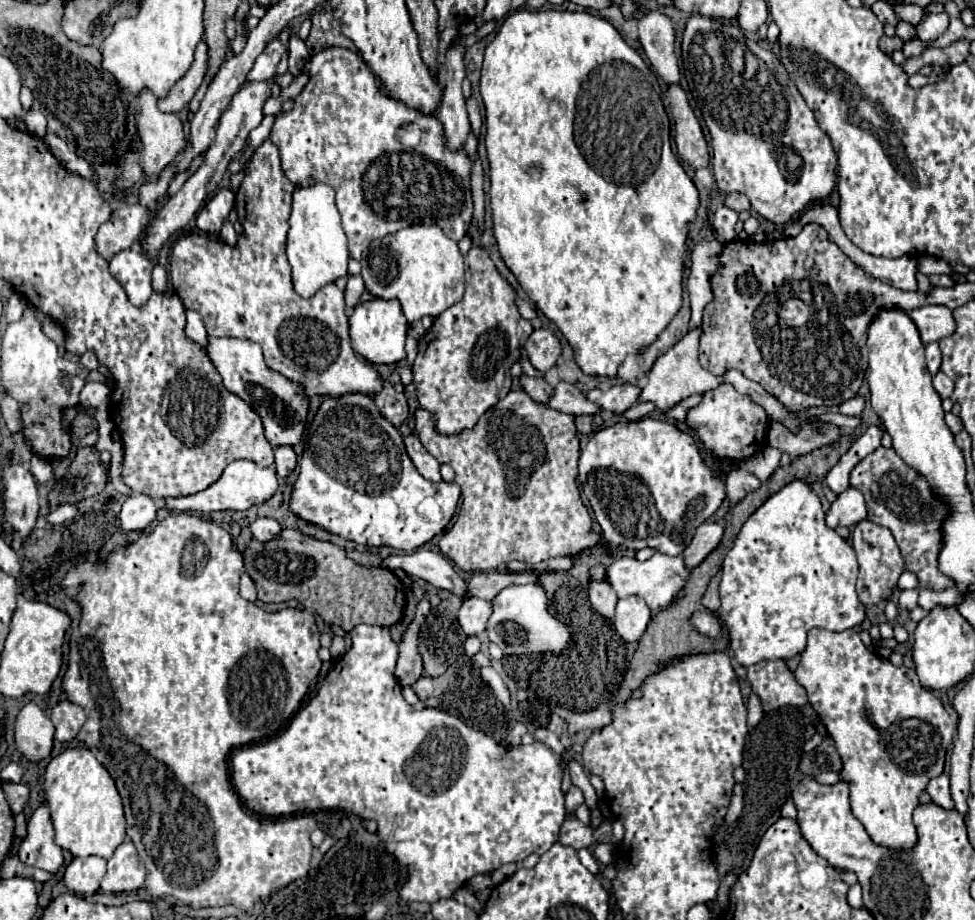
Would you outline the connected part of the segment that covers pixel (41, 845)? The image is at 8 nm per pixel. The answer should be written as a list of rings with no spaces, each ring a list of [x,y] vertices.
[[[42,803],[30,817],[28,835],[20,843],[18,857],[26,865],[44,869],[48,873],[56,873],[62,867],[64,857],[62,849],[54,843],[54,829],[46,803]]]

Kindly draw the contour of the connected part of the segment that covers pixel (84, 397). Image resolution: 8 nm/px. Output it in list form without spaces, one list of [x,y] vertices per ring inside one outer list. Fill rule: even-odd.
[[[90,381],[84,385],[82,393],[80,393],[80,403],[82,405],[92,405],[96,409],[108,409],[108,387],[104,383],[96,383],[96,381]]]

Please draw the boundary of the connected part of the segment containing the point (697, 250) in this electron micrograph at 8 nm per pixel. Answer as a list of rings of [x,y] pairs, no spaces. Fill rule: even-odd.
[[[710,239],[710,241],[698,241],[692,249],[692,265],[686,283],[692,305],[690,327],[700,327],[704,307],[712,301],[712,279],[720,271],[718,255],[722,247],[724,245],[718,239]]]

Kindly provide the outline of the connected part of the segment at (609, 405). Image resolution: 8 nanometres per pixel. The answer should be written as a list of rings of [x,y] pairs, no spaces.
[[[622,383],[622,385],[614,385],[608,391],[602,389],[592,389],[586,395],[590,401],[594,401],[596,405],[600,405],[602,411],[620,415],[624,413],[630,405],[634,405],[640,397],[640,389],[632,383]]]

